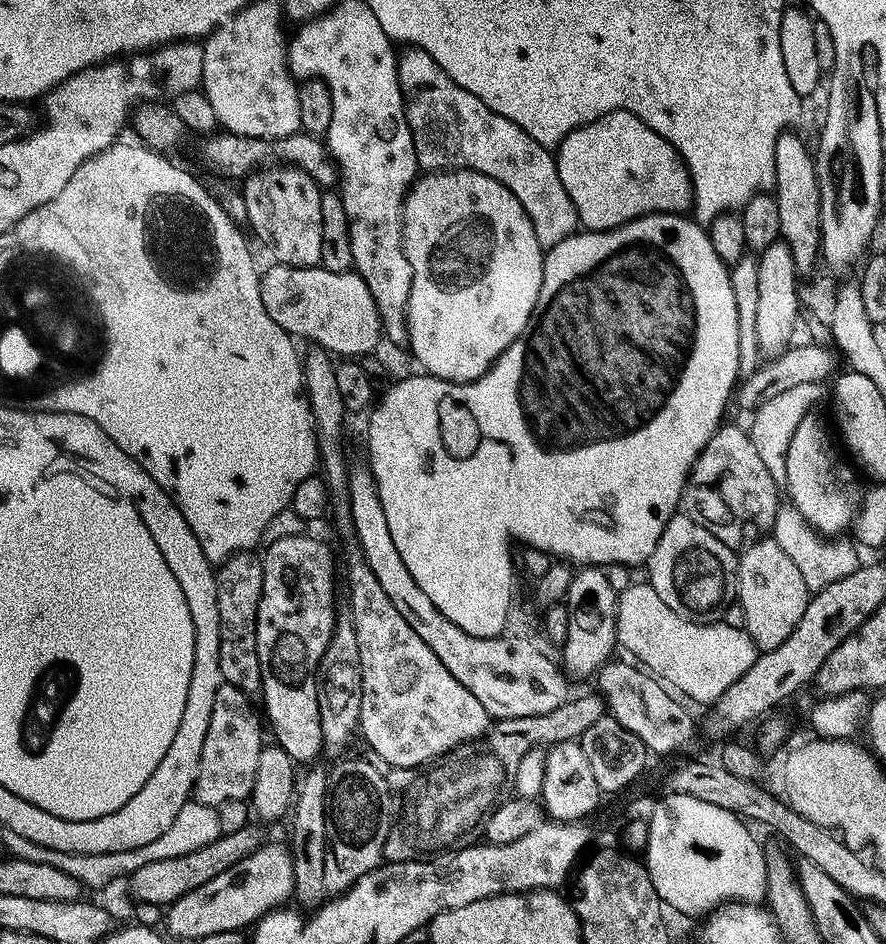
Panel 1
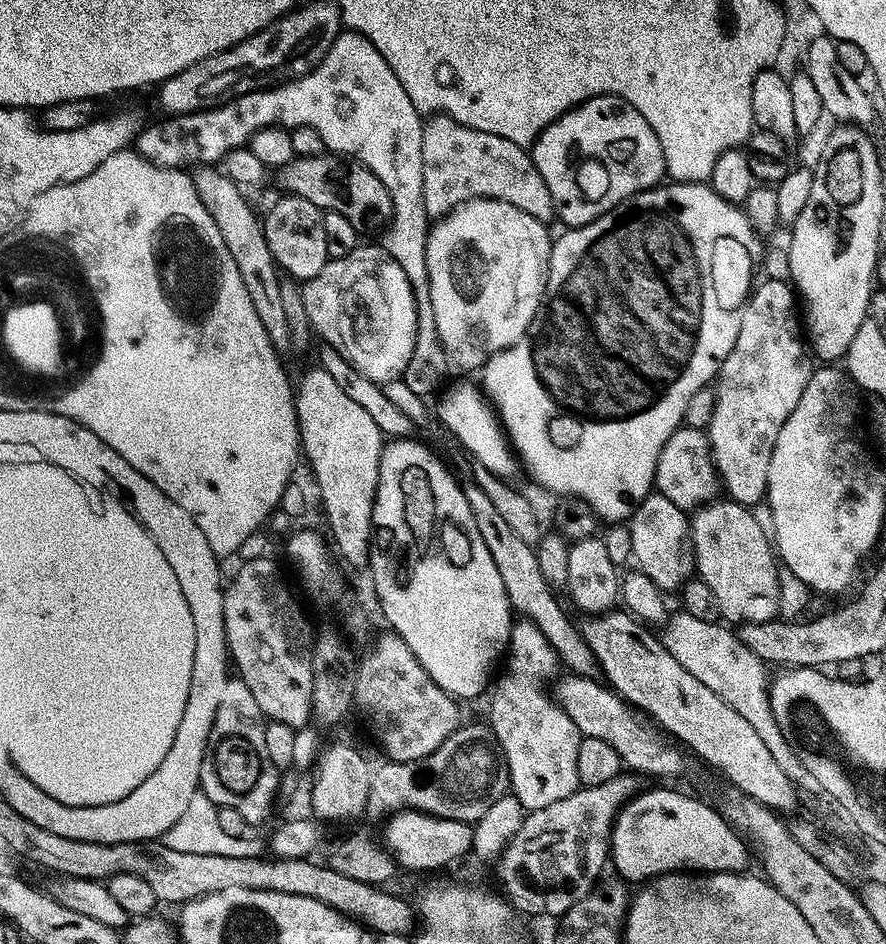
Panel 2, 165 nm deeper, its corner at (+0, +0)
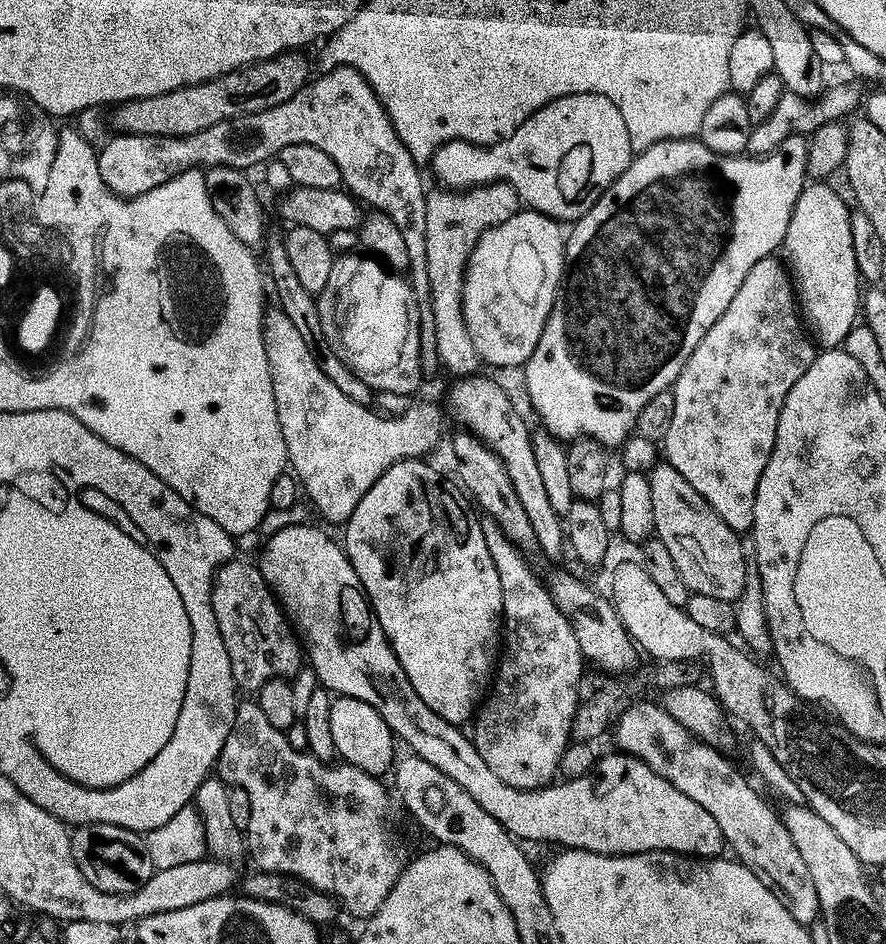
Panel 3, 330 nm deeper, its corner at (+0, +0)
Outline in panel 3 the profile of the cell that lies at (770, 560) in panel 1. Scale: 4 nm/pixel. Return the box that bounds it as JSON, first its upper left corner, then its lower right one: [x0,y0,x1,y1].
[648,462,746,601]

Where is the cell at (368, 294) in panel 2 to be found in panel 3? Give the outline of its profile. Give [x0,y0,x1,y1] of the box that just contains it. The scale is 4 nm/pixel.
[316,254,420,397]

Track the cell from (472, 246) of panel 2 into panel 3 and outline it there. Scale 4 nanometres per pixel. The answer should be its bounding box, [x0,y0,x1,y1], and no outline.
[462,210,566,368]

